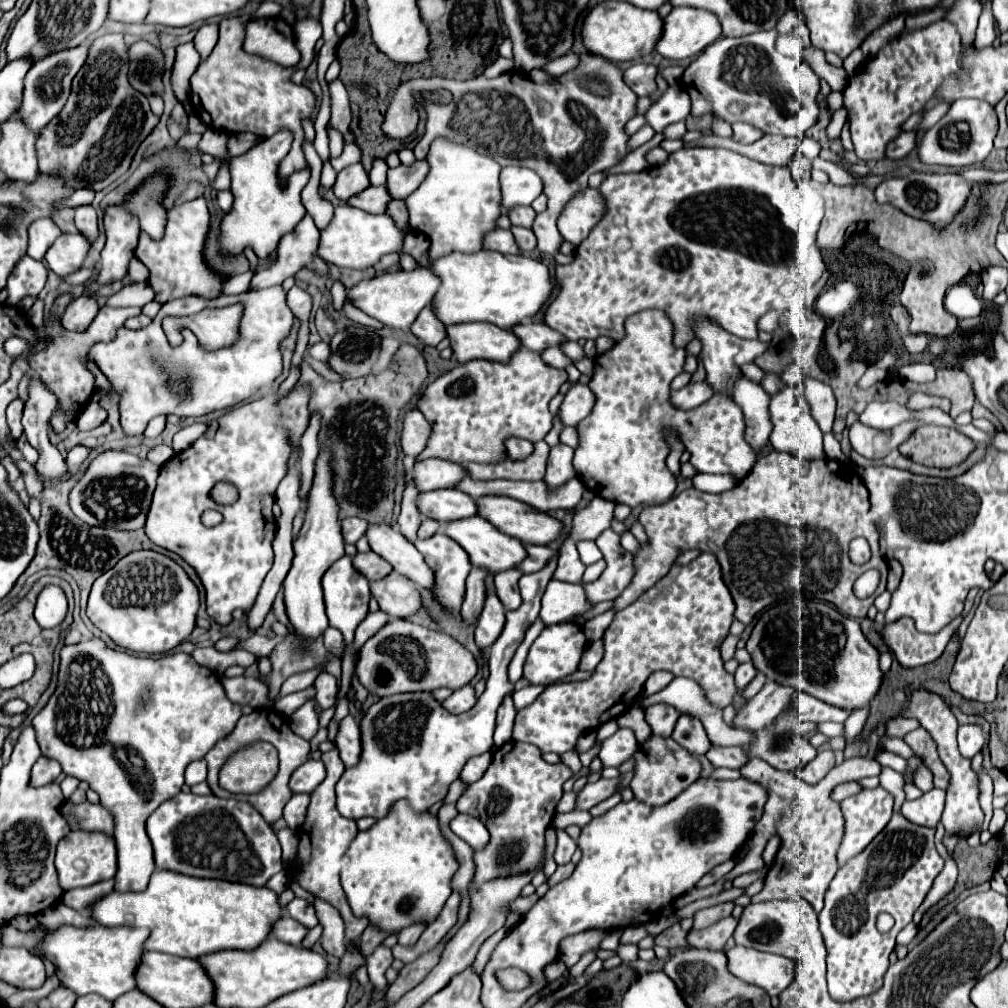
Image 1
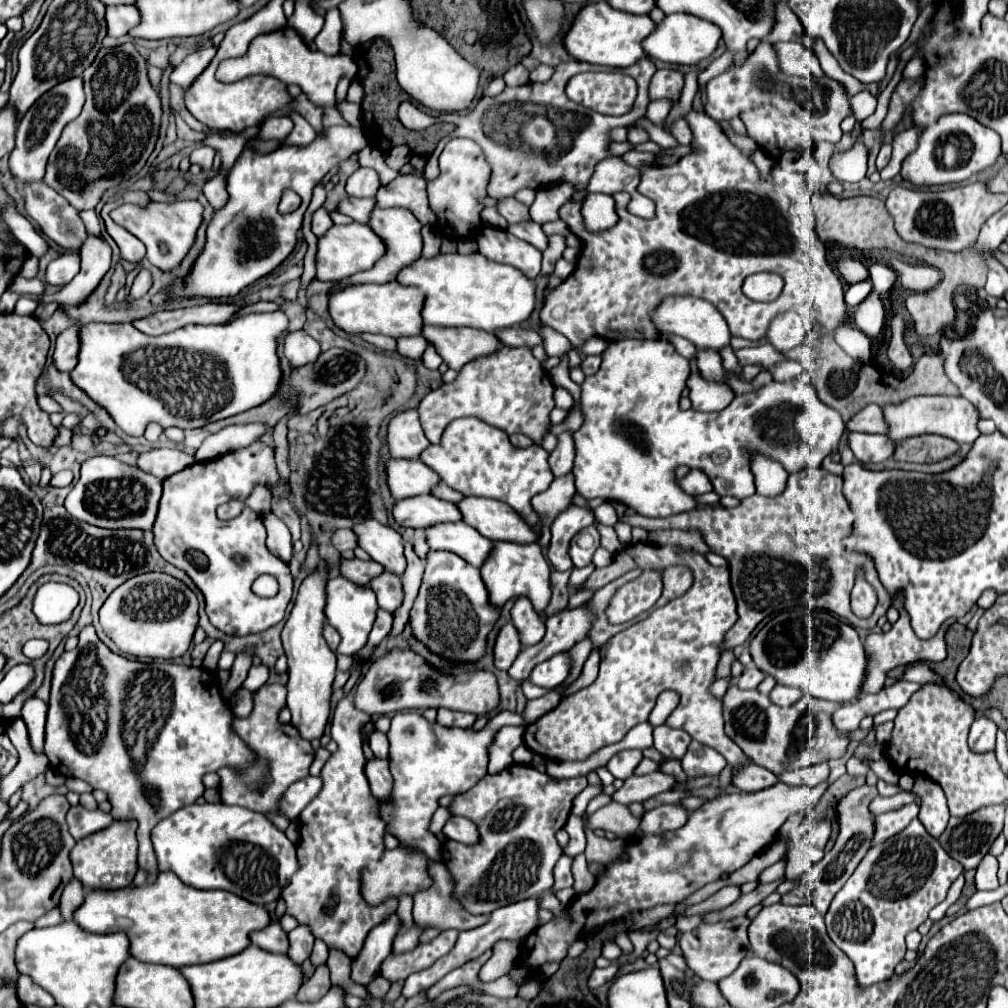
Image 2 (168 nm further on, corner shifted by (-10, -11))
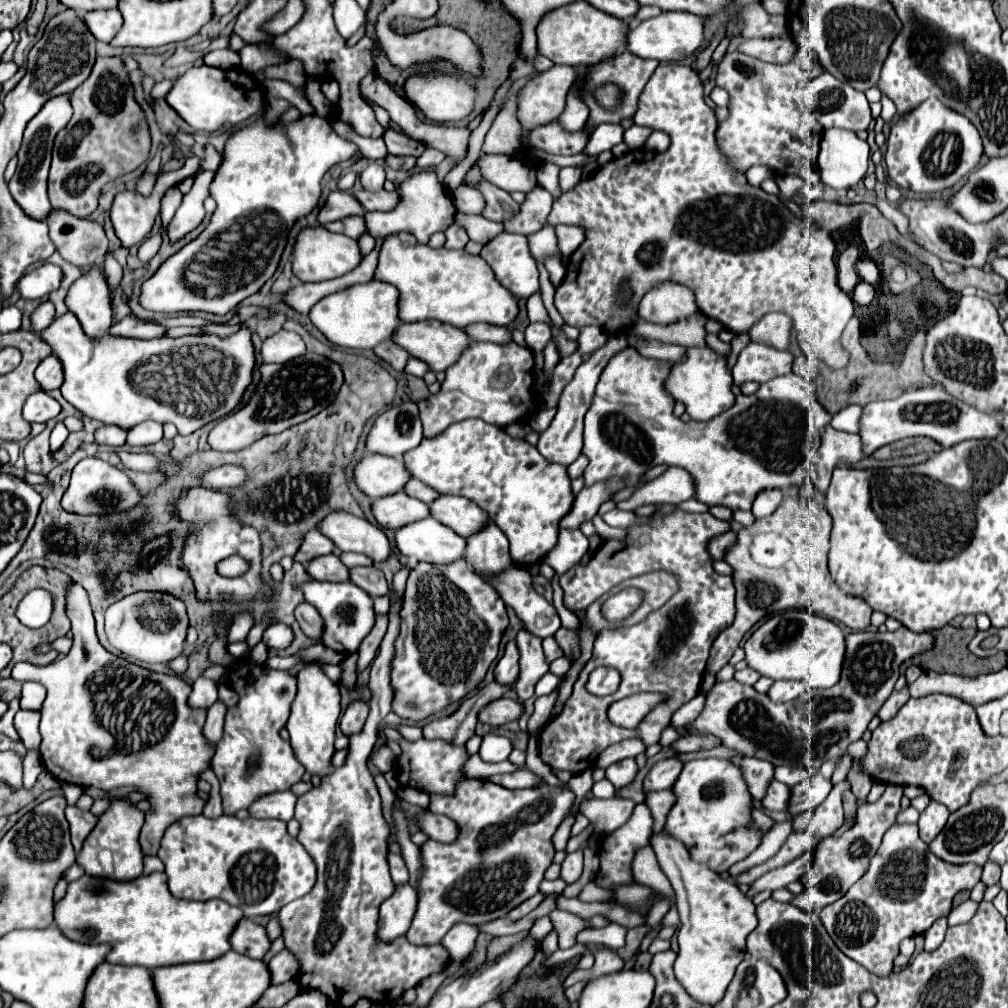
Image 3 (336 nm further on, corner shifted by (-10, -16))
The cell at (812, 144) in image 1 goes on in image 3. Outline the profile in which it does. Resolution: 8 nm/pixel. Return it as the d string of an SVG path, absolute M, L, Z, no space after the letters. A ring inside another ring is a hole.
M882 94L880 102L882 105L882 111L880 115L885 122L890 122L896 114L896 107L894 103L884 94Z

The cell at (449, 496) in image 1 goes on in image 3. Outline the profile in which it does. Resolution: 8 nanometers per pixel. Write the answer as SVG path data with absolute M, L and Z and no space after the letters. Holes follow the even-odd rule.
M395 492L371 500L371 512L381 528L391 528L391 530L397 530L413 520L429 516L427 504L423 504L417 498L409 498L405 492Z

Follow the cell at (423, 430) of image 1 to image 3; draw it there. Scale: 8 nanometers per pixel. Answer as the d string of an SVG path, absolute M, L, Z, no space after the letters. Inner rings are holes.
M399 402L391 404L385 412L381 412L369 434L365 448L367 452L379 452L393 458L403 456L411 448L417 448L423 440L419 410L415 402Z

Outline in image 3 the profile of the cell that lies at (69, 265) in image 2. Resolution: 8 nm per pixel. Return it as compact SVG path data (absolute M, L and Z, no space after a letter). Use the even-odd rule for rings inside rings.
M43 264L17 280L17 292L23 300L37 300L59 288L63 272L55 264Z

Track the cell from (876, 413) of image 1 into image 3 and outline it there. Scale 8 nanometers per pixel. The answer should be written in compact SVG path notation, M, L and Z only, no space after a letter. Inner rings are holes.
M845 406L831 418L831 426L843 432L859 432L859 418L861 418L861 406Z

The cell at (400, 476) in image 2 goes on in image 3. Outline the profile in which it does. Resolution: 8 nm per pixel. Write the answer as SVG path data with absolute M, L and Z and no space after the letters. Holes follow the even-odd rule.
M365 454L353 468L357 488L369 498L401 492L409 478L403 460L385 454Z

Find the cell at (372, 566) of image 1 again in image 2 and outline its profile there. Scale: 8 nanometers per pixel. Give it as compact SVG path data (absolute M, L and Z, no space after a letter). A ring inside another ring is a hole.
M341 559L341 575L351 579L357 585L369 585L371 579L381 575L385 569L377 561L361 561L361 559Z

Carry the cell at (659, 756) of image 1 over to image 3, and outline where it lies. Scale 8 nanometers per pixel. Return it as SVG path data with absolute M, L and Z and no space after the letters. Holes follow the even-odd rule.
M663 832L651 838L651 848L655 850L659 866L675 890L681 918L681 928L677 932L679 954L673 966L675 978L695 1002L715 1006L725 996L725 988L733 980L733 972L745 956L747 934L757 926L755 904L739 892L733 882L723 880L717 872L693 862L683 844Z

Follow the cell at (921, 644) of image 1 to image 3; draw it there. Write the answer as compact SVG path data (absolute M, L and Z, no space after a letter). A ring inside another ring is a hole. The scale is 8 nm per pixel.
M901 626L897 632L851 632L845 636L845 660L841 668L841 680L823 690L807 690L793 702L775 704L767 694L759 694L753 686L739 684L737 680L729 682L715 682L715 686L709 690L703 712L687 726L677 728L679 736L685 736L689 728L721 736L723 746L733 748L745 756L755 756L761 760L771 760L773 766L805 766L809 770L819 770L819 766L827 758L841 756L847 746L863 736L867 730L871 718L879 712L883 702L893 692L893 686L899 678L899 666L903 660L911 658L917 652L923 652L925 648L931 648L933 636L929 634L915 634L909 628Z

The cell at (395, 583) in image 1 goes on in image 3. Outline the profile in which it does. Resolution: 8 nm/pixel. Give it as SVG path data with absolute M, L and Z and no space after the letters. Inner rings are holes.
M361 566L349 568L349 580L355 586L359 586L361 590L365 590L371 598L389 594L389 584L385 582L383 572L379 568L375 568L375 566L369 566L369 568L361 568Z

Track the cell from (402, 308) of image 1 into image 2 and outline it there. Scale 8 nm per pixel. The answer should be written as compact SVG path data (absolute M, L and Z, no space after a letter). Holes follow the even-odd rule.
M399 281L383 283L383 285L349 285L341 289L337 295L329 299L329 313L341 329L349 333L381 333L389 337L413 337L423 333L423 311L425 305L425 293L419 287L405 287Z

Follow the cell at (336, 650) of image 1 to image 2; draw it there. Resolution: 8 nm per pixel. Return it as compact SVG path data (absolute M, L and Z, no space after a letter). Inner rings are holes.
M325 625L325 631L323 631L323 637L325 637L325 641L327 641L327 645L329 645L329 649L331 651L337 651L337 647L339 647L339 641L341 641L341 637L339 637L339 633L331 627L331 625Z

